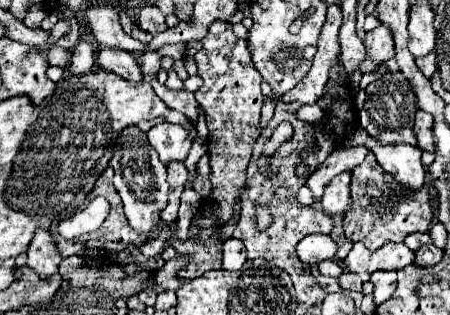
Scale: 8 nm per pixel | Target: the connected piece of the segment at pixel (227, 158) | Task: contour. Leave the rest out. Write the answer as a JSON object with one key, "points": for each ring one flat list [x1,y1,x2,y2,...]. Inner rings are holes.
{"points":[[229,21,211,23,207,35,201,39,201,51,195,55,197,63,197,75,203,77,203,85,195,91,197,103,205,111,205,121,209,127,209,139,207,139,207,151,211,157,211,169,213,169,213,193,201,203,201,215,195,221,201,231,189,233,187,241,179,241,175,231,171,235,171,245,177,249,177,255,191,255,191,261,185,269,177,273,181,279,195,279,211,269,221,269,221,245,215,243,217,229,231,219,235,199,241,195,239,191,245,185,245,173,247,163,251,159,251,149,259,131,259,117,261,117,261,73,253,67,251,51,247,47,247,41,237,39,233,35,233,25]]}

